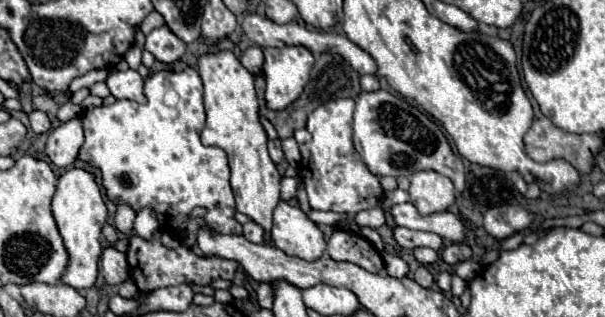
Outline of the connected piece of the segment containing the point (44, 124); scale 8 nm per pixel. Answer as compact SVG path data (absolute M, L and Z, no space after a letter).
M31 111L29 121L31 121L31 129L35 133L47 133L51 129L51 121L43 111Z

